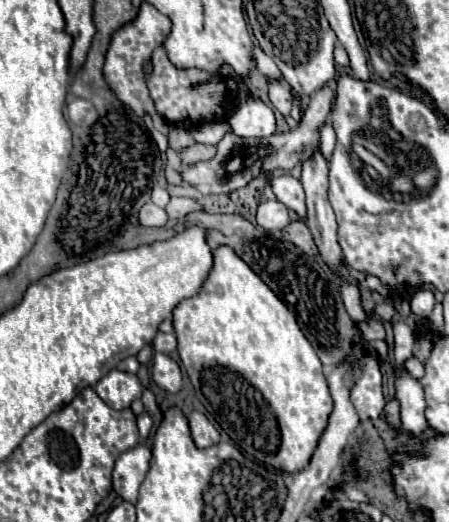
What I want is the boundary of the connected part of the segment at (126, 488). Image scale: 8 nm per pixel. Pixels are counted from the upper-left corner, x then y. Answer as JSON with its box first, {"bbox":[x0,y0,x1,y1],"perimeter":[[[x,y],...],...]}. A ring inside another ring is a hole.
{"bbox":[113,444,151,504],"perimeter":[[[143,444],[123,452],[117,458],[113,468],[113,490],[117,496],[121,496],[131,504],[137,502],[139,486],[149,470],[149,458],[151,458],[151,450]]]}

